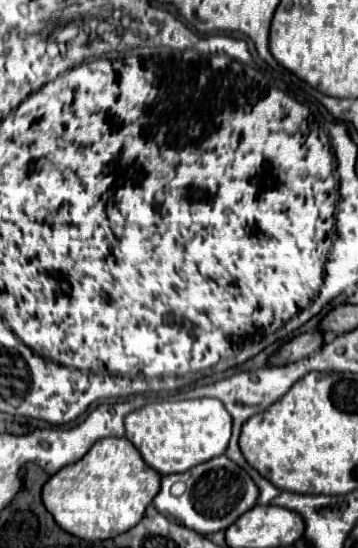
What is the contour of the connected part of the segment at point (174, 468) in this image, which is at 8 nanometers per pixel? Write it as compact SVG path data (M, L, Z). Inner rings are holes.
M195 386L195 387L179 390L173 394L170 394L169 396L167 396L165 399L162 399L161 401L153 402L153 404L145 404L143 408L139 408L139 410L135 410L135 412L131 412L131 414L127 414L127 416L125 416L125 436L127 436L127 440L129 440L129 442L131 442L131 444L133 444L133 446L135 446L135 448L137 448L139 452L141 452L141 456L143 456L143 460L145 460L145 462L147 462L147 464L149 464L149 466L151 466L153 470L157 470L157 472L159 472L161 476L167 476L167 474L177 474L177 472L187 472L189 468L193 468L193 466L197 466L197 464L201 464L201 462L207 462L207 460L211 460L211 458L215 458L215 456L221 456L221 454L223 454L223 452L227 450L227 444L229 444L229 438L231 438L231 416L229 416L229 412L227 412L227 410L223 408L223 404L221 404L219 400L215 400L215 398L209 398L209 396L203 396L203 398L187 398L187 390L193 390L193 388L201 388L201 386Z

